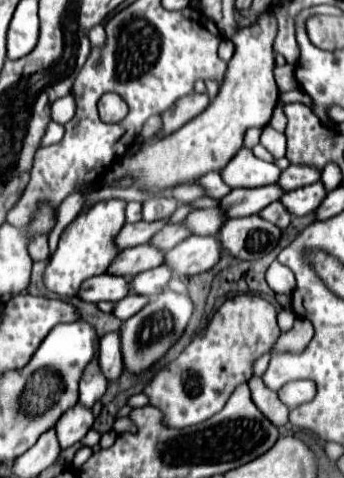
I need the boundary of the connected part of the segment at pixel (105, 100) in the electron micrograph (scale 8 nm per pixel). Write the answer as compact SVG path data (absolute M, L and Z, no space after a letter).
M106 93L100 98L99 117L105 123L119 123L127 117L129 107L116 93Z

